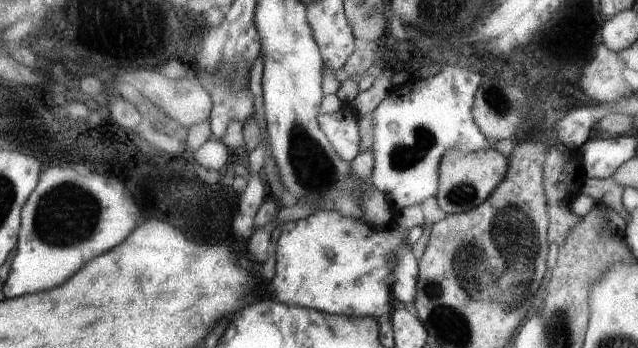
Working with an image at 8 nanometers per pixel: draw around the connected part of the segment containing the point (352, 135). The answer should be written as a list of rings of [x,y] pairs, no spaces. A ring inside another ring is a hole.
[[[349,101],[343,102],[336,113],[321,114],[319,125],[333,148],[345,162],[351,162],[362,149],[360,117]]]

